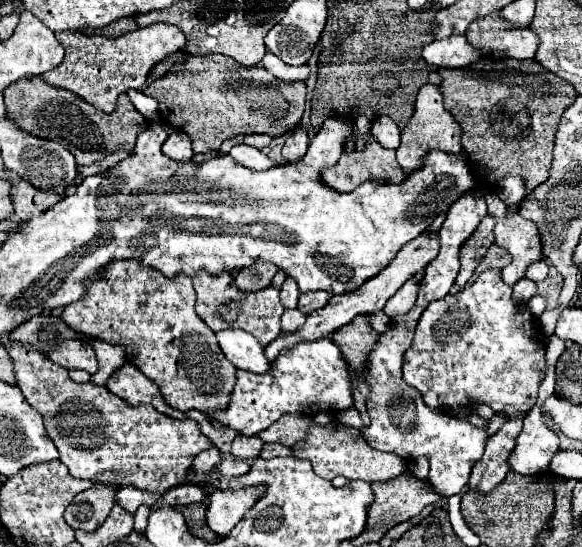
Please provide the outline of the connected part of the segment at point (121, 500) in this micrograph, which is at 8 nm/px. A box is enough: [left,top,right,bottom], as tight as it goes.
[115,488,161,514]

